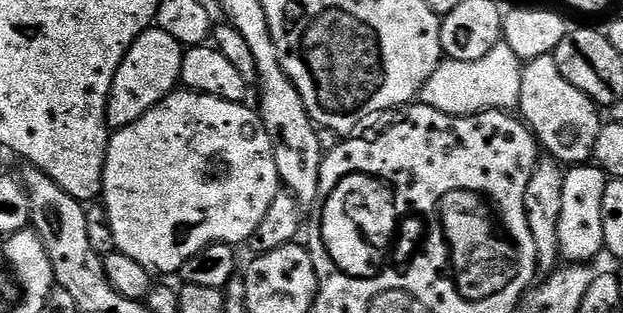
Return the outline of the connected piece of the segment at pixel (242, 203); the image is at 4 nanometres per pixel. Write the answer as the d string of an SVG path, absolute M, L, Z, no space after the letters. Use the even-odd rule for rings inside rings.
M187 88L177 89L168 97L161 100L157 106L151 106L138 120L134 120L128 126L119 127L109 137L108 155L104 161L104 188L102 191L102 205L108 214L108 224L113 232L115 249L121 254L130 256L132 260L138 260L149 272L160 274L172 274L183 271L186 260L194 256L199 250L204 250L216 242L225 244L237 244L253 237L262 224L262 216L266 216L274 196L281 193L282 183L278 176L278 164L274 164L274 152L272 151L272 137L266 132L259 113L252 110L244 102L227 102L221 98L215 98L209 94L197 94L195 90Z

